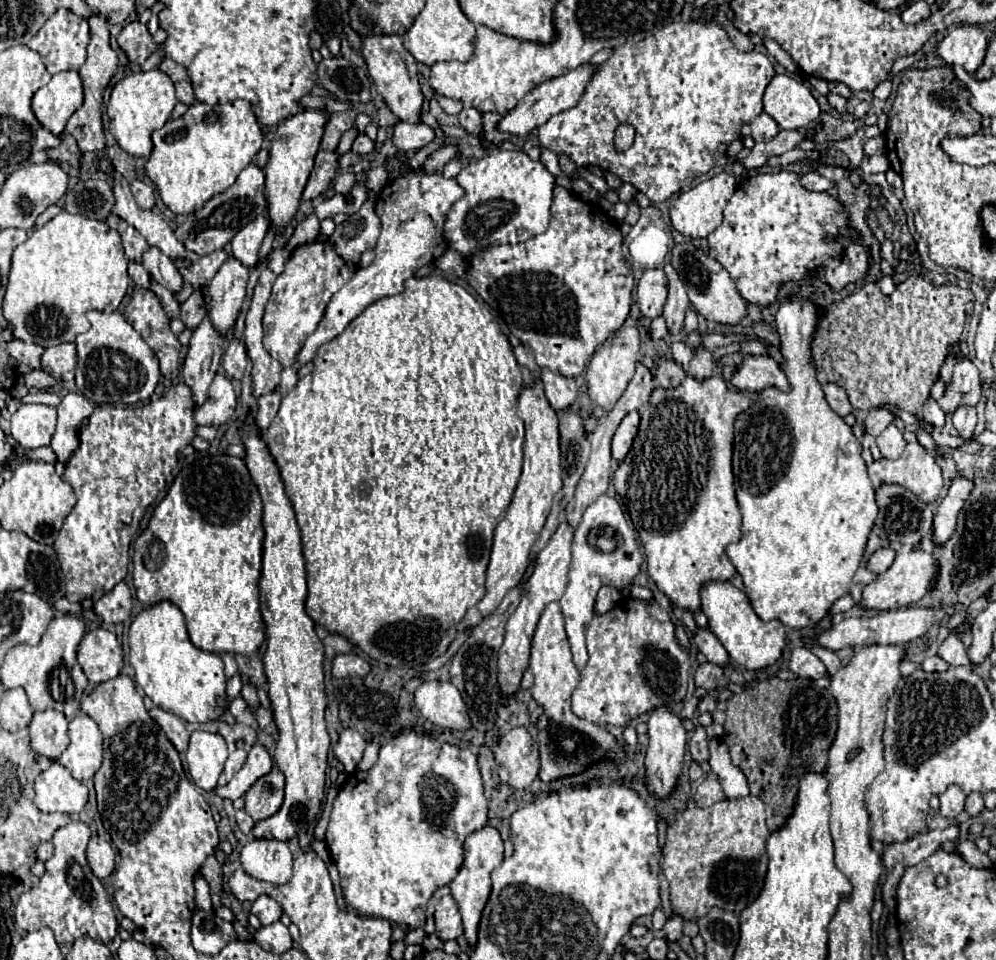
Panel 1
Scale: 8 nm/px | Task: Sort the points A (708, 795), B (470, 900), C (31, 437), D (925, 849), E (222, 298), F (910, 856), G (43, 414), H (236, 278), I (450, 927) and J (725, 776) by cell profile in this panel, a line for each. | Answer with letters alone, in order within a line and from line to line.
A
B
C G
D F
E H
I
J

